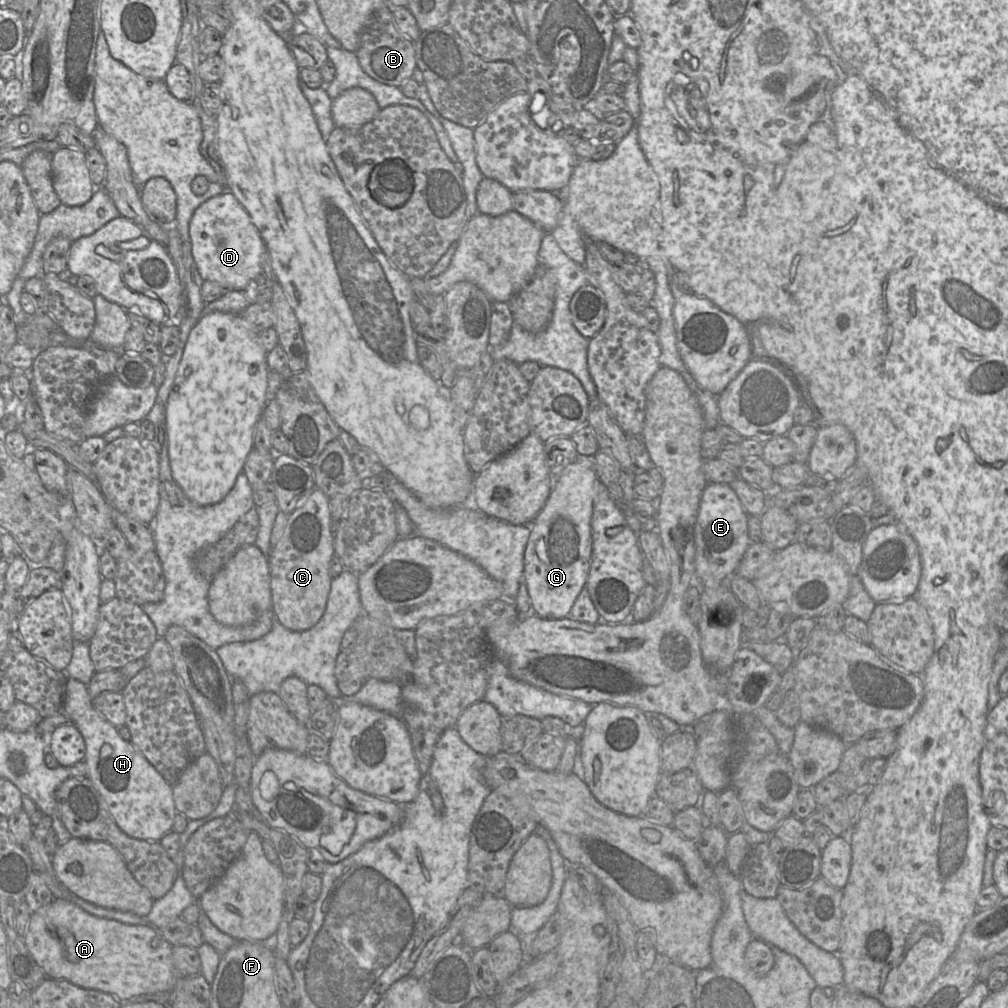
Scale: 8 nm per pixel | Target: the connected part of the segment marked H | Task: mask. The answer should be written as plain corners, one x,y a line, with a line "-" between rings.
68,678
63,709
66,716
82,734
88,767
88,779
107,804
118,828
127,836
159,842
173,829
177,814
172,785
167,783
145,756
132,744
124,741
113,726
94,707
87,685

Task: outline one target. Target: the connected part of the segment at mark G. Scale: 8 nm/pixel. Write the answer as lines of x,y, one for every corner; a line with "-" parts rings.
579,455
560,474
554,476
549,496
530,524
530,535
524,550
524,576
531,601
532,613
541,618
566,618
585,586
592,555
590,520
592,516
593,486
597,480
592,458

